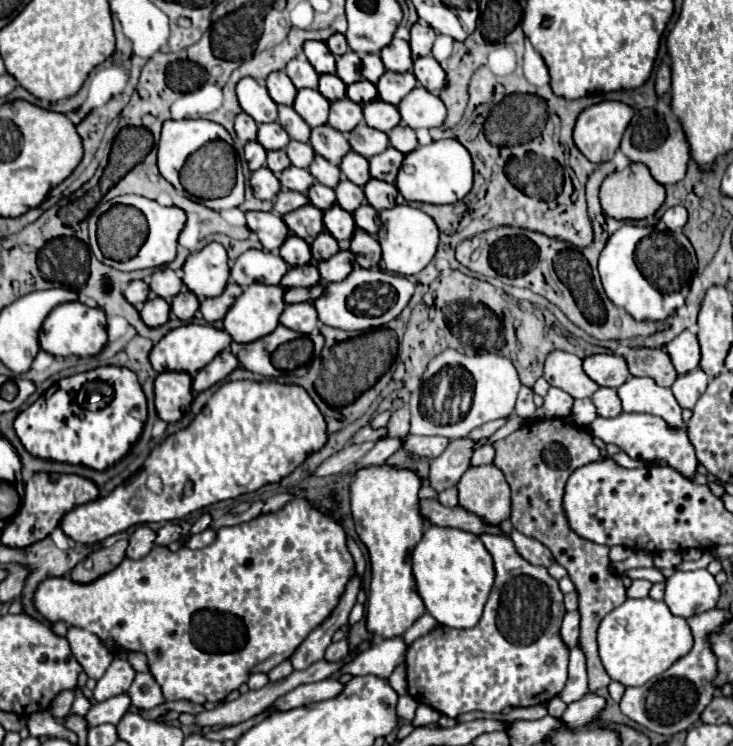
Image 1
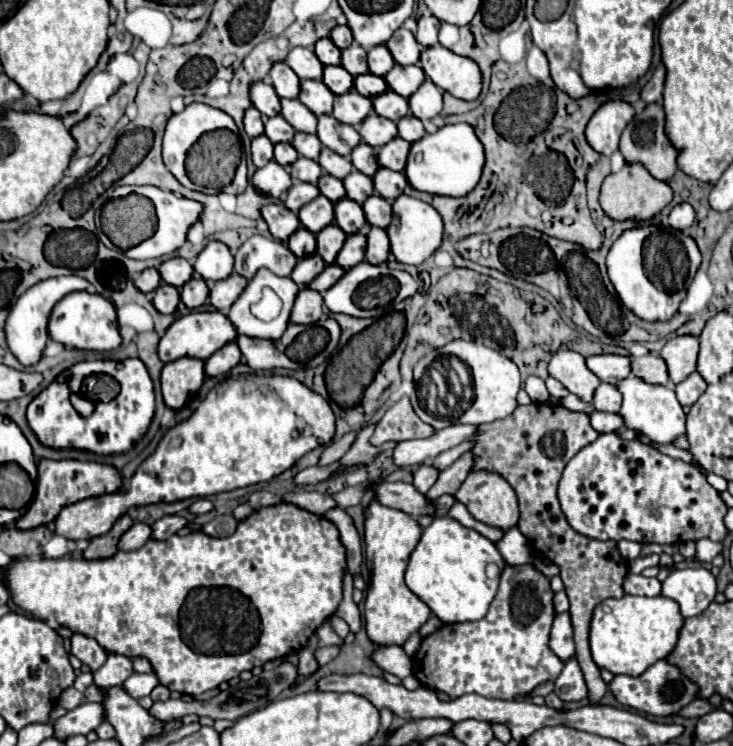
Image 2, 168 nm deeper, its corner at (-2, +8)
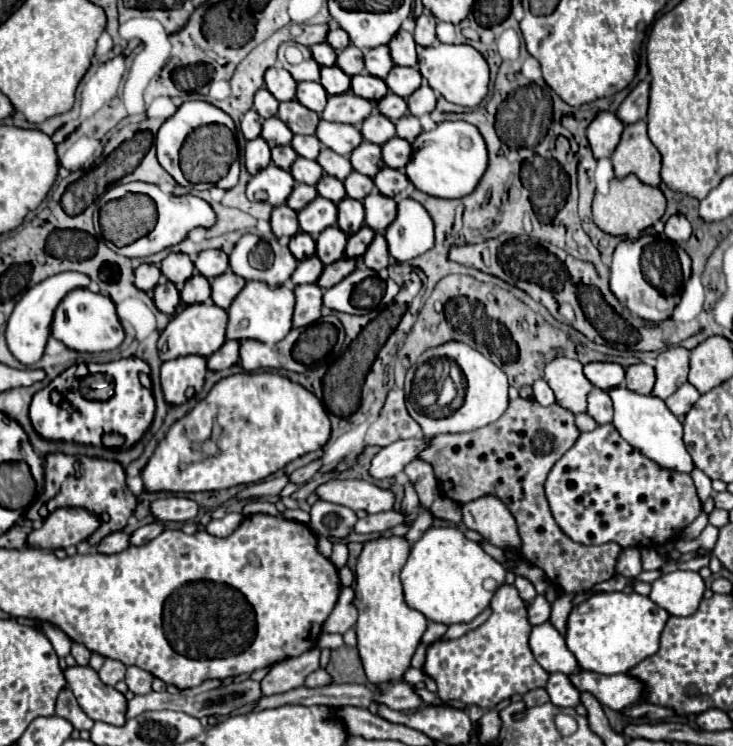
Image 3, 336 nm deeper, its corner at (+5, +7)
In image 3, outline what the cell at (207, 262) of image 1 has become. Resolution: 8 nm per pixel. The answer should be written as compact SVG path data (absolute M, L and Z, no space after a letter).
M205 249L195 259L195 267L207 279L213 279L213 277L217 277L217 275L221 275L221 273L227 271L229 257L223 251L219 251L219 249Z

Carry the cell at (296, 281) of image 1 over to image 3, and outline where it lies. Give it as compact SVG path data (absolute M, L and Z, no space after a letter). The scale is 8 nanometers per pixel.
M309 257L307 261L301 261L291 277L291 281L295 285L301 285L301 283L315 283L319 279L319 275L323 273L323 263L319 261L319 257Z

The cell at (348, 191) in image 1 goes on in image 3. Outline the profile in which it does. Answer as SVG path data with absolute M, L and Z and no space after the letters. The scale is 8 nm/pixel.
M353 171L347 179L345 179L345 191L351 199L357 199L357 201L363 201L371 191L375 189L375 183L371 177L367 175L361 175L357 171Z

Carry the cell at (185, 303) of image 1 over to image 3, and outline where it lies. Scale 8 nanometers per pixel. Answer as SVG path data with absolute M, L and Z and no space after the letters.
M195 273L183 287L181 291L181 299L187 303L187 305L193 305L193 303L205 303L207 299L211 297L211 285L209 285L209 279L203 277L201 273Z

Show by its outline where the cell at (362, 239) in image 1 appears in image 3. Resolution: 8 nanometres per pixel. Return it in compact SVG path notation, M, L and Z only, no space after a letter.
M375 235L375 241L369 245L367 253L363 255L363 261L373 271L379 271L389 265L389 251L387 251L387 241L383 235Z

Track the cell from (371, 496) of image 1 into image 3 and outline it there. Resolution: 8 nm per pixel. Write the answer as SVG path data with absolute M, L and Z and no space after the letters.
M389 537L365 543L357 559L355 569L355 607L359 611L359 619L355 625L357 649L365 675L373 685L403 681L405 671L411 667L411 657L427 629L427 619L419 611L411 609L403 599L399 573L407 561L407 555L409 543L403 537Z

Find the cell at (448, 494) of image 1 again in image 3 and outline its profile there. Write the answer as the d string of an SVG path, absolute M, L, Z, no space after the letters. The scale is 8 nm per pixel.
M421 511L419 513L419 517L413 521L413 525L411 525L411 529L409 529L409 533L405 535L405 539L413 545L429 527L431 527L431 521L433 521L433 515L429 513L429 511Z

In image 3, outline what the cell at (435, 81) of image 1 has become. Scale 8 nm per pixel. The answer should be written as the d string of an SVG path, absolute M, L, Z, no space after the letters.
M437 43L431 47L417 47L421 75L429 85L439 91L447 101L463 107L477 107L489 91L489 65L485 57L471 45Z

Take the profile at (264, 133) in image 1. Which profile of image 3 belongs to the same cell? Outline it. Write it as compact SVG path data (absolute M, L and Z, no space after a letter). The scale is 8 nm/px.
M269 117L267 121L263 121L261 137L267 141L269 147L279 147L279 145L289 145L293 133L279 117Z

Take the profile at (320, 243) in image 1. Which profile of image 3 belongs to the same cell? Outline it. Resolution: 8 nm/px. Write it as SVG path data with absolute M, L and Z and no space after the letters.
M333 225L331 229L325 229L319 235L317 257L323 261L323 265L331 265L345 255L345 245L347 245L347 235Z

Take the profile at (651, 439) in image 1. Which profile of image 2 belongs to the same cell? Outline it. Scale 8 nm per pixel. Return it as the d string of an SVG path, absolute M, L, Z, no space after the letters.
M592 412L590 422L592 422L592 428L596 432L600 432L600 434L618 432L618 430L622 430L626 426L624 418L620 414L608 414L608 412Z

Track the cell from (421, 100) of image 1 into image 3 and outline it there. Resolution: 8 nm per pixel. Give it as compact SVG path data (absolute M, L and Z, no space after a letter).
M423 81L423 85L407 99L407 105L409 105L409 111L415 115L415 117L421 117L421 115L427 115L435 109L435 93L433 89L429 87L427 81Z

